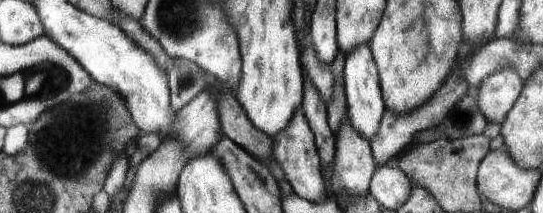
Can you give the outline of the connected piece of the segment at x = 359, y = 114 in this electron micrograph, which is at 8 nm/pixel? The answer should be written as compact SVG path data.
M361 45L352 53L345 56L343 66L343 89L347 100L347 118L367 141L377 136L383 117L386 115L384 94L381 92L380 73L373 59L369 45Z

